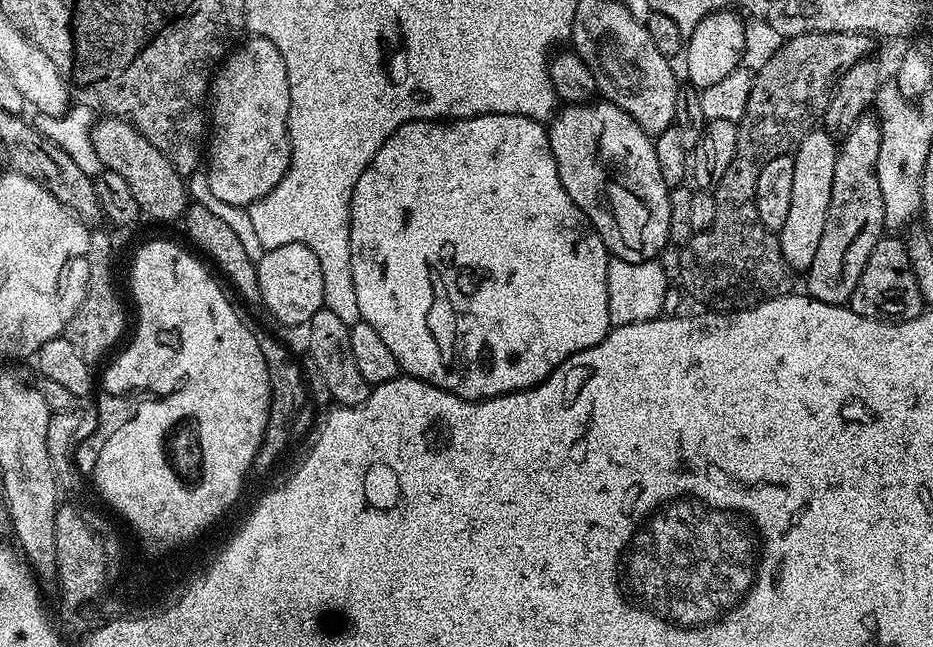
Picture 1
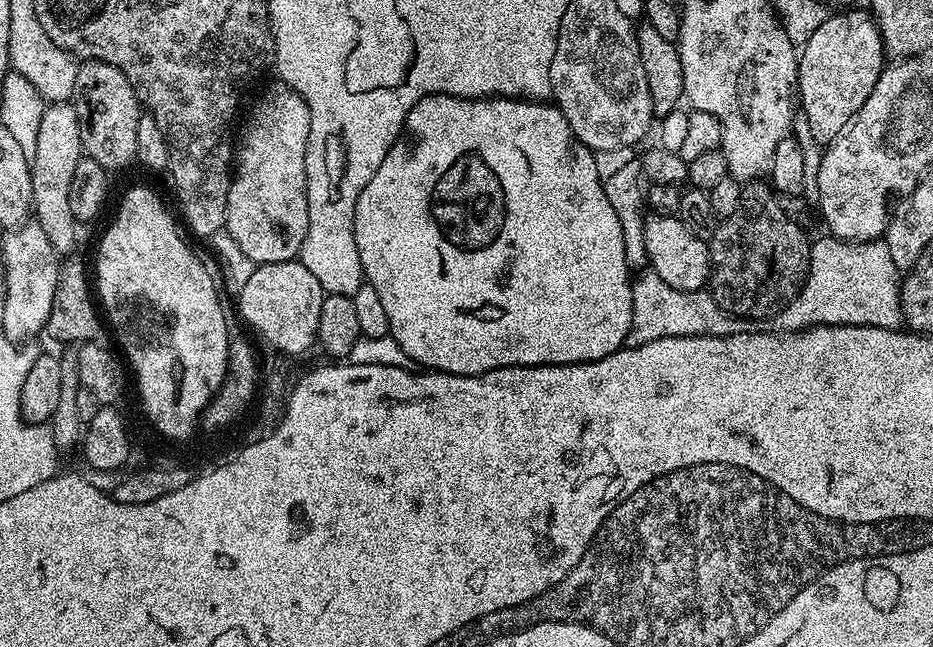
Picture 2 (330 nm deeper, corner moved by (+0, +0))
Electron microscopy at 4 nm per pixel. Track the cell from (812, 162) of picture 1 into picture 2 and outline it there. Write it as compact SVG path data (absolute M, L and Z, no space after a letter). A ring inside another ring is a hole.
M867 11L864 12L840 12L837 16L829 15L822 22L814 34L802 45L802 51L798 56L798 104L802 109L802 115L810 124L811 133L821 146L826 146L852 120L853 116L870 98L870 90L878 82L880 75L886 67L886 53L884 43L880 37L880 31L876 29L876 21Z

